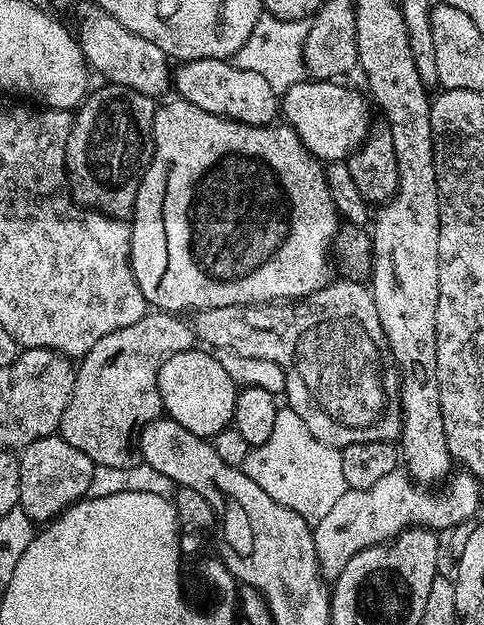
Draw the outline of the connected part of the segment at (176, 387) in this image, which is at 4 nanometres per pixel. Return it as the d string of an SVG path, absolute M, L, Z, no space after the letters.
M191 349L169 355L160 365L158 388L162 398L162 410L175 419L188 433L196 433L202 439L218 435L234 421L234 406L239 388L220 366L217 354L209 350Z

